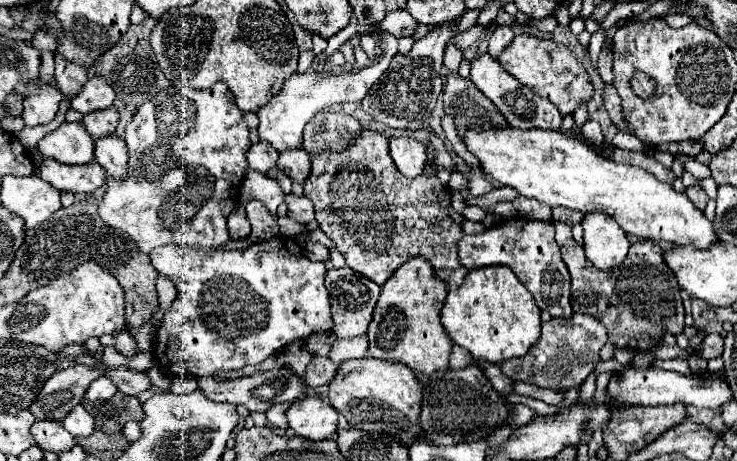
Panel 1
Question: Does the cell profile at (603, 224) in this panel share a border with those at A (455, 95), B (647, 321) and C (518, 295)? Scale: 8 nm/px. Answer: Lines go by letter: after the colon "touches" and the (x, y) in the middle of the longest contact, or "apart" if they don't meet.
A: apart
B: touches (598, 267)
C: apart

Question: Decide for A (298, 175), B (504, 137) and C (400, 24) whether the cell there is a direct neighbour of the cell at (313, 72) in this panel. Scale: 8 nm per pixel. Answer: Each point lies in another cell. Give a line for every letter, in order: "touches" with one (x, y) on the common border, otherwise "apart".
A: touches (290, 149)
B: apart
C: touches (386, 31)

